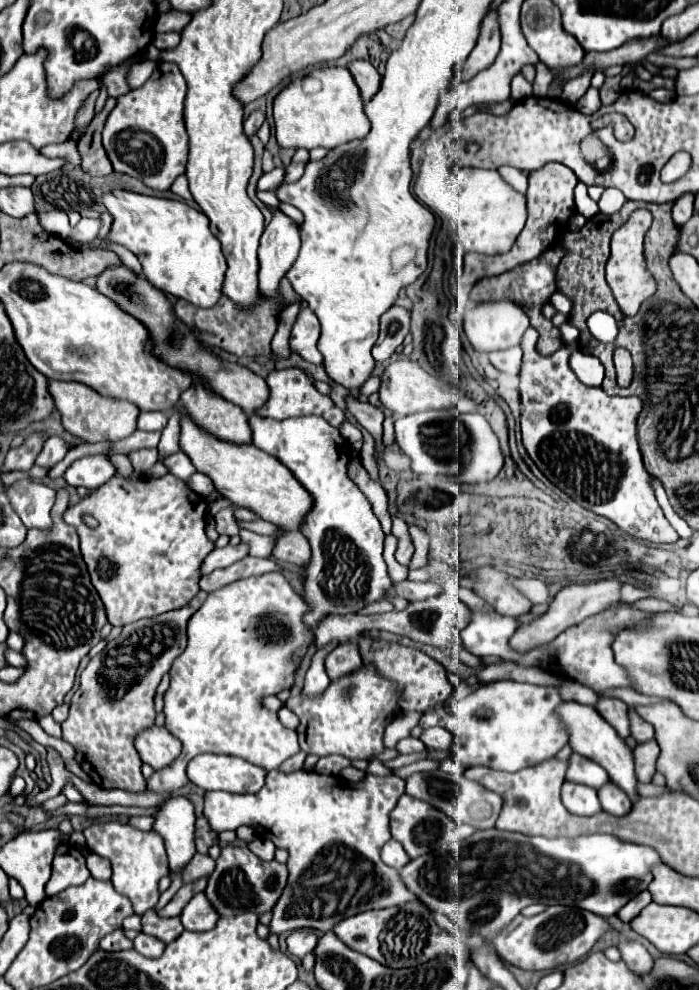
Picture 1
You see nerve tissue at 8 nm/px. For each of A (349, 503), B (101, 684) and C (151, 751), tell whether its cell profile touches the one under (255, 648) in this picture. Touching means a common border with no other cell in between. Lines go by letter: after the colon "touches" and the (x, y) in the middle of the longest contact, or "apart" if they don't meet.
A: touches (304, 614)
B: touches (186, 632)
C: touches (178, 754)

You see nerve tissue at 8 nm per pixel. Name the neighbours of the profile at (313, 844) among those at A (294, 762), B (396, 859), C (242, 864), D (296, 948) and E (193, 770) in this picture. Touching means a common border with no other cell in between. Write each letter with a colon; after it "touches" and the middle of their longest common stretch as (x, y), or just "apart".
A: touches (291, 771)
B: touches (382, 860)
C: touches (284, 888)
D: touches (302, 928)
E: touches (241, 793)

